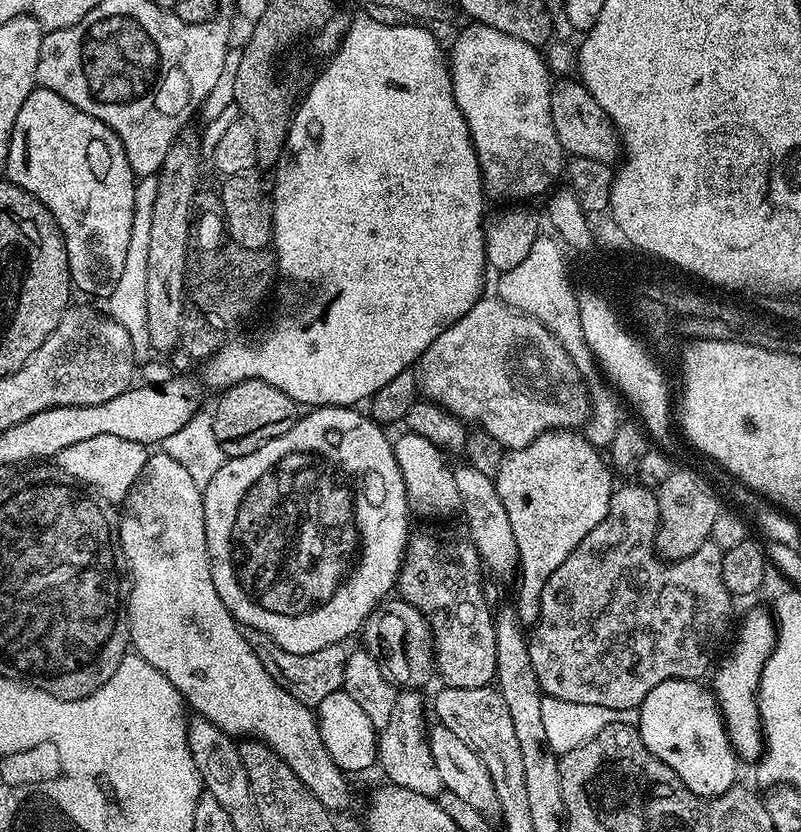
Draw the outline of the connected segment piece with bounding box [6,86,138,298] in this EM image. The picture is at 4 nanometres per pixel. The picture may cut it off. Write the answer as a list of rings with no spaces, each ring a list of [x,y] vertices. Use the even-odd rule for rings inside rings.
[[[37,86],[26,102],[22,102],[22,110],[18,110],[8,147],[6,176],[22,190],[38,198],[46,210],[50,210],[64,239],[73,289],[88,296],[107,298],[114,286],[118,286],[118,278],[126,262],[126,246],[130,246],[130,226],[134,222],[134,190],[138,179],[126,158],[126,150],[118,134],[114,134],[114,130],[110,130],[110,126],[98,118],[66,102],[66,98],[54,94],[54,90]]]

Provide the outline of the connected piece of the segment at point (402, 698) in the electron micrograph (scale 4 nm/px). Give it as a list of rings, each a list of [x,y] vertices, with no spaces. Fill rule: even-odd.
[[[416,690],[397,691],[390,722],[378,732],[378,768],[388,775],[387,783],[436,798],[441,795],[444,783],[430,754],[428,732],[424,728],[424,700],[420,695]]]

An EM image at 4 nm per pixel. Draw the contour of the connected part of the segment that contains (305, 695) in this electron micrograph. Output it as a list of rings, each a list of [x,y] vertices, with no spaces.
[[[244,628],[243,634],[244,640],[252,647],[254,654],[258,654],[258,662],[266,666],[270,678],[274,678],[287,692],[294,694],[298,702],[309,706],[319,706],[322,698],[343,689],[346,658],[349,653],[349,649],[344,644],[331,644],[322,650],[314,650],[310,654],[290,654],[279,648],[266,634],[262,634],[262,630]]]

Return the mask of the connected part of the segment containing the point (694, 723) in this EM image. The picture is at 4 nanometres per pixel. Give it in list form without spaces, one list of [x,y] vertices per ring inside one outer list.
[[[667,680],[662,686],[654,686],[638,709],[638,727],[650,754],[666,762],[694,795],[715,798],[737,783],[738,757],[728,731],[724,729],[724,717],[720,714],[713,689],[702,685],[694,680]]]

